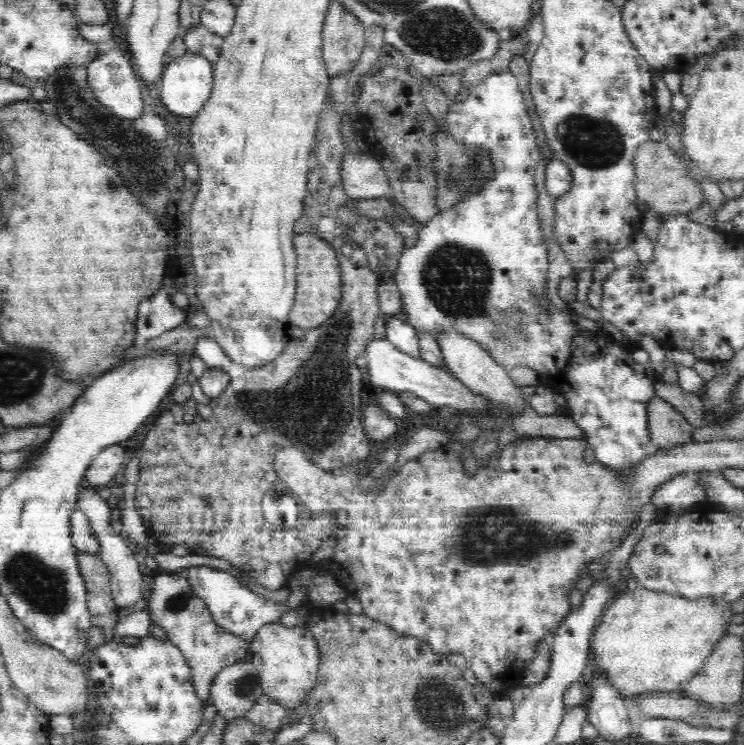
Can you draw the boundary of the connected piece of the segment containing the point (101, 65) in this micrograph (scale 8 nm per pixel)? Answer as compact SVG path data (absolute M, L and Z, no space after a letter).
M112 48L108 54L96 56L87 67L87 81L96 100L107 106L114 114L122 118L138 118L144 113L144 96L142 96L144 84L138 78L134 64L130 64L122 48Z

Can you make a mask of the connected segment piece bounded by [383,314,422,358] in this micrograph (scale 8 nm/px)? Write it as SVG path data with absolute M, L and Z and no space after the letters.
M383 314L384 326L387 339L406 354L420 355L420 343L418 343L418 334L415 328L412 328L400 315Z

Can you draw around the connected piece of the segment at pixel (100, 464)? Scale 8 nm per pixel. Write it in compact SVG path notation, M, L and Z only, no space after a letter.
M113 445L102 449L85 473L85 478L96 489L102 485L115 483L124 466L124 448Z

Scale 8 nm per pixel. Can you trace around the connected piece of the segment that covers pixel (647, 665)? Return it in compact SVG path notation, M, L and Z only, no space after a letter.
M642 586L616 596L599 619L593 632L594 640L589 644L592 656L595 656L592 671L604 673L611 685L619 690L620 698L628 701L646 692L681 689L685 682L698 674L712 649L719 644L718 638L726 635L724 630L728 628L728 622L724 612L728 612L728 608L718 606L718 603L724 602L714 598L684 598L664 591L652 592Z

